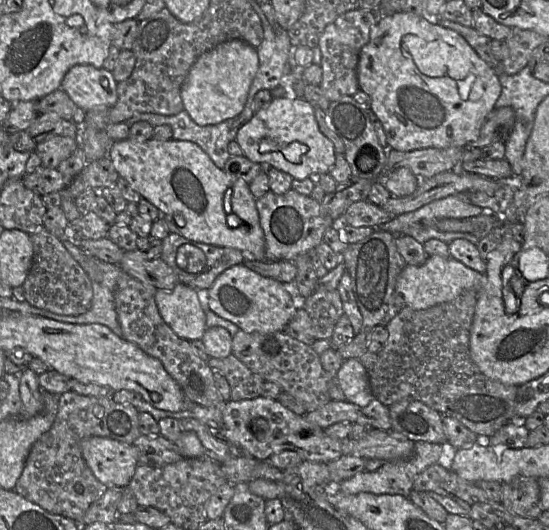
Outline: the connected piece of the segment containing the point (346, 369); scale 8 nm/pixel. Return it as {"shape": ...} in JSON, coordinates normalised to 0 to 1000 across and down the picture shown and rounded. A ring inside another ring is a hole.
{"shape":[[[650,675],[627,679],[608,715],[634,758],[663,768],[679,755],[668,700]]]}

